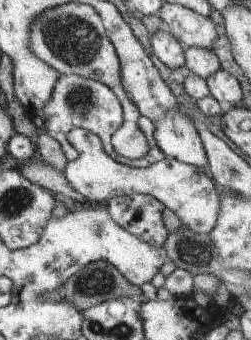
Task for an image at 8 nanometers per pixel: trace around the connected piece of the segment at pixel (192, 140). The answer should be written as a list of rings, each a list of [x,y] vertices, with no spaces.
[[[183,106],[169,109],[163,119],[155,121],[156,146],[165,157],[177,159],[190,167],[207,168],[207,156],[190,112]]]

